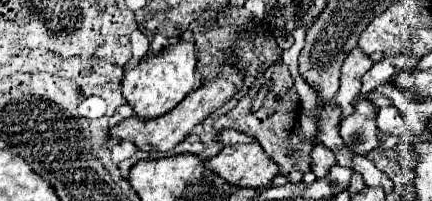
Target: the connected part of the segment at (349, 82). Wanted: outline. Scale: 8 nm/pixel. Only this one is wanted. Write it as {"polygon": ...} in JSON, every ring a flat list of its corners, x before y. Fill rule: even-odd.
{"polygon":[[354,47,342,65,342,77,340,77,340,89,334,97,334,103,340,107,342,119,354,113,354,101,360,99,364,93,362,89,362,75,372,67,372,59,366,57,358,47]]}

